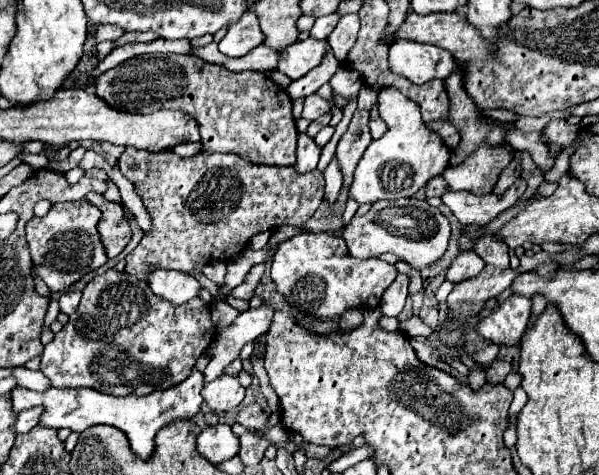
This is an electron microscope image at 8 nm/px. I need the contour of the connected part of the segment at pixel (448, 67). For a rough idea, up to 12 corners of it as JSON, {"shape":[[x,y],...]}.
{"shape":[[401,38],[389,46],[395,74],[413,84],[447,80],[447,50]]}

